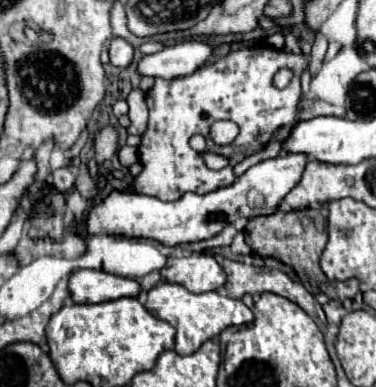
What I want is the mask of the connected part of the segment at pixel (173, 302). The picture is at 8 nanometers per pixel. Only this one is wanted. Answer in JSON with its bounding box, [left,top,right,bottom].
[146,281,254,355]

